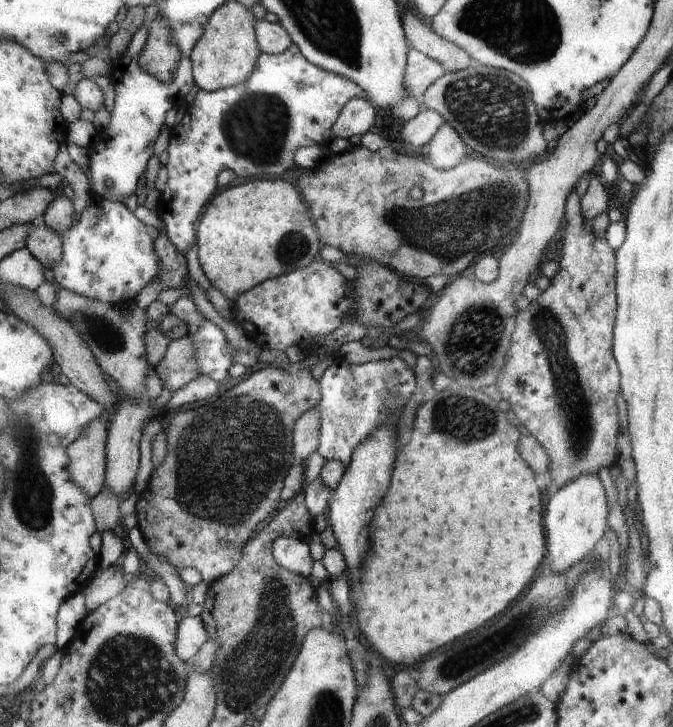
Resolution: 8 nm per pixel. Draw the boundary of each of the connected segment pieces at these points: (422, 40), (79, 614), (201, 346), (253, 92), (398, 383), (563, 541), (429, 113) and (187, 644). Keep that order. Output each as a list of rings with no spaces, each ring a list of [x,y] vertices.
[[[402,9],[402,21],[409,45],[427,56],[442,62],[448,72],[462,71],[475,64],[472,56],[453,40],[439,36],[430,26],[409,10]]]
[[[84,591],[67,597],[67,600],[63,601],[58,614],[58,642],[56,644],[58,653],[65,650],[75,638],[79,625],[89,613]]]
[[[206,320],[197,332],[192,334],[198,348],[196,357],[200,362],[202,374],[210,376],[218,383],[227,380],[230,368],[233,366],[233,348],[227,342],[225,332]]]
[[[295,43],[280,55],[262,53],[252,75],[241,84],[216,91],[200,89],[182,120],[171,128],[166,165],[168,180],[157,205],[157,214],[175,246],[187,254],[197,244],[197,224],[206,206],[219,191],[217,176],[223,170],[231,170],[241,178],[257,178],[265,174],[285,176],[289,168],[295,168],[295,152],[299,148],[323,147],[333,139],[334,124],[353,97],[370,98],[355,81],[326,71],[307,60]]]
[[[342,356],[329,365],[320,379],[322,399],[320,408],[321,438],[318,453],[327,460],[340,460],[345,468],[350,465],[354,450],[379,424],[413,396],[417,386],[416,374],[409,360],[378,360],[364,365],[352,365]]]
[[[583,473],[559,488],[548,492],[546,508],[546,544],[549,570],[563,572],[566,568],[587,557],[595,542],[608,529],[608,504],[598,476]]]
[[[424,109],[409,123],[406,123],[400,133],[401,142],[408,142],[413,146],[423,146],[437,134],[437,131],[446,123],[442,114],[436,110]]]
[[[188,616],[178,626],[178,653],[184,662],[193,662],[201,647],[210,639],[205,621],[201,616]]]

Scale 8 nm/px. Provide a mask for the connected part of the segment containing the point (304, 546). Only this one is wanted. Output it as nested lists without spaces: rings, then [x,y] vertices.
[[[279,537],[274,542],[274,556],[283,568],[304,577],[311,576],[314,560],[311,558],[308,541]]]

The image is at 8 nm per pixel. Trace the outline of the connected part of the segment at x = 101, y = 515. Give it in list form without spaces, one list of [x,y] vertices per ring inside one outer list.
[[[109,487],[103,488],[95,498],[91,506],[94,512],[94,519],[98,526],[98,533],[107,530],[117,532],[121,524],[119,504],[125,496],[114,495]]]

